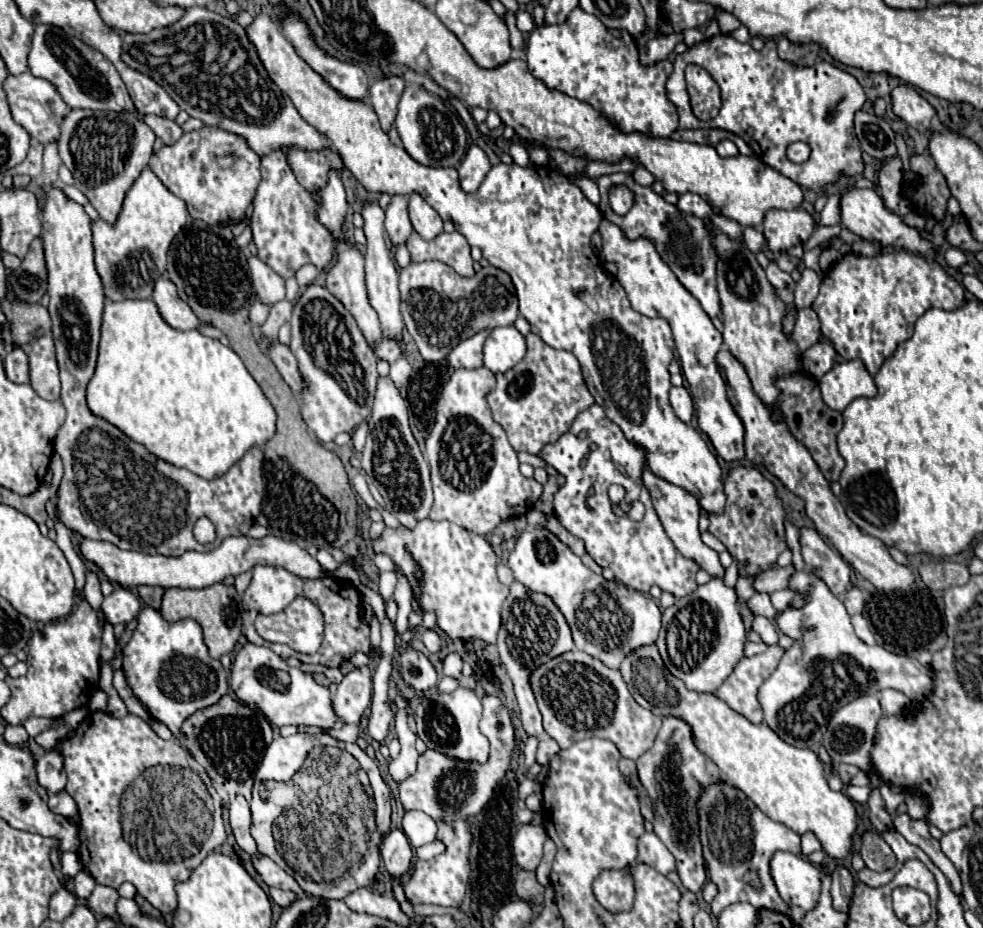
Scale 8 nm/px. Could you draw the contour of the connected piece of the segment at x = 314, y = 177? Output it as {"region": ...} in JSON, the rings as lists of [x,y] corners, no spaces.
{"region":[[[298,147],[292,149],[284,149],[288,163],[298,179],[298,183],[308,189],[308,191],[316,191],[320,187],[326,185],[328,179],[328,171],[334,169],[342,169],[344,163],[338,155],[338,151],[334,149],[326,149],[326,151],[302,151]]]}

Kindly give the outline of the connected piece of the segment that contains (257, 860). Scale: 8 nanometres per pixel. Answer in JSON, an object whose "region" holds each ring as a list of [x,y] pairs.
{"region":[[[260,855],[260,857],[252,857],[256,871],[260,873],[260,877],[264,879],[264,883],[268,887],[280,887],[280,889],[290,889],[296,895],[302,895],[302,887],[296,883],[296,879],[292,879],[292,875],[288,875],[284,869],[280,869],[270,857]]]}

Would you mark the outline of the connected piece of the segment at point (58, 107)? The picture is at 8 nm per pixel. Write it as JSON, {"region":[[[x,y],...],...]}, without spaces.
{"region":[[[30,71],[20,75],[8,75],[4,81],[4,91],[12,109],[12,117],[20,123],[32,137],[40,139],[42,143],[54,141],[60,137],[60,123],[68,111],[66,103],[60,99],[56,87],[52,87],[46,79],[34,77]]]}

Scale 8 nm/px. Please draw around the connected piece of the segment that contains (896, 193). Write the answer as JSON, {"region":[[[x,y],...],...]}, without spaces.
{"region":[[[896,157],[890,165],[884,165],[880,169],[878,179],[880,179],[880,191],[882,191],[880,197],[884,199],[884,207],[896,211],[902,197],[900,193],[902,193],[902,179],[904,179],[900,157]]]}

